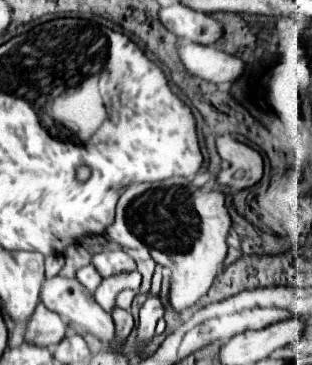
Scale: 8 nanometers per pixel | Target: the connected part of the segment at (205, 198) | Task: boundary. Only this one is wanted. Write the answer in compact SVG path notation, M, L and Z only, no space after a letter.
M173 176L161 182L129 184L121 188L117 202L117 218L105 232L109 242L129 248L129 234L145 244L157 264L171 268L171 306L187 312L201 296L207 294L221 264L227 256L225 238L231 228L231 216L225 206L225 194L219 190L205 192L191 184L189 178Z

